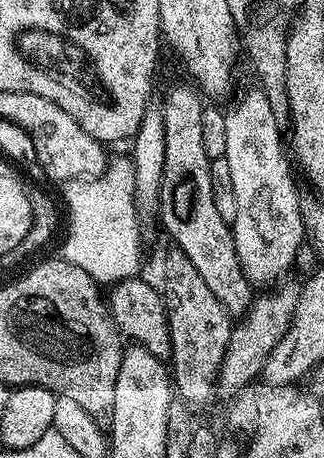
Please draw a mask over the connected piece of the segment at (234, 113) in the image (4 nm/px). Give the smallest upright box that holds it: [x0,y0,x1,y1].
[224,85,304,285]

